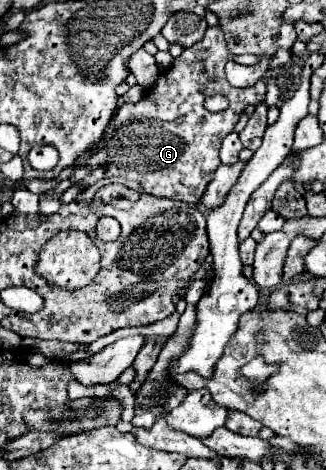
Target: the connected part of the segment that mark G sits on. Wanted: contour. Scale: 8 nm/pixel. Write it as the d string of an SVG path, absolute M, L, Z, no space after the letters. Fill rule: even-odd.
M219 25L205 31L199 49L211 51L211 57L197 61L195 49L185 49L167 71L163 69L159 73L155 85L145 91L141 101L123 103L115 111L117 117L111 117L99 143L91 151L85 151L77 157L75 171L69 177L71 185L87 189L99 179L125 177L141 183L143 191L155 197L167 197L191 205L201 199L207 183L213 177L213 171L221 165L221 141L235 129L235 123L247 105L259 105L263 101L265 81L271 69L257 85L235 89L225 79L229 51ZM217 93L229 99L229 107L225 111L211 113L203 107L203 101L205 97Z

